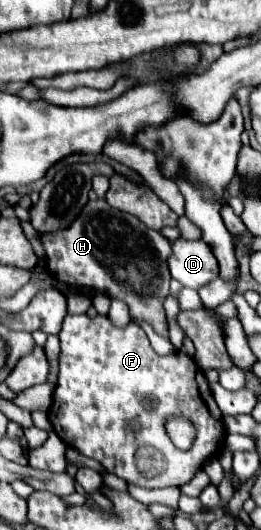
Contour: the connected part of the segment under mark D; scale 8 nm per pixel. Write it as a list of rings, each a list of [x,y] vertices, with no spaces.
[[[188,239],[174,241],[168,267],[170,275],[176,281],[196,291],[220,277],[218,261],[204,241],[188,241]]]

